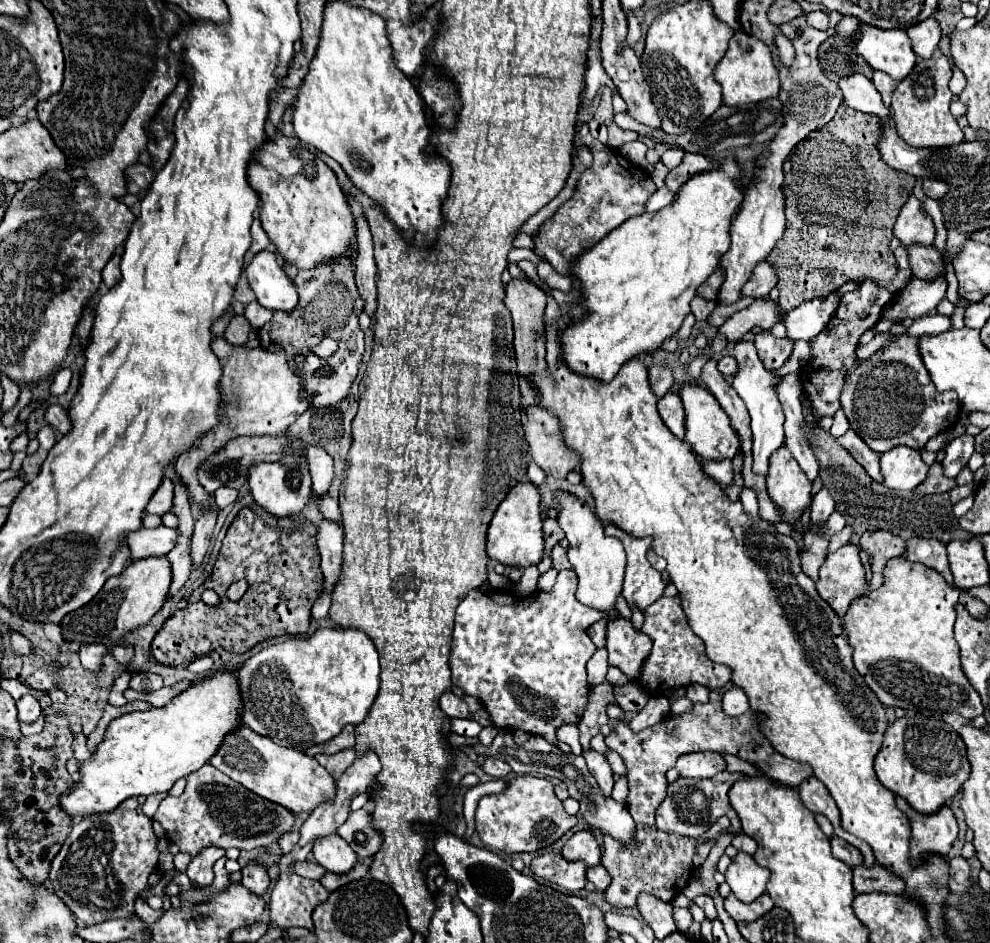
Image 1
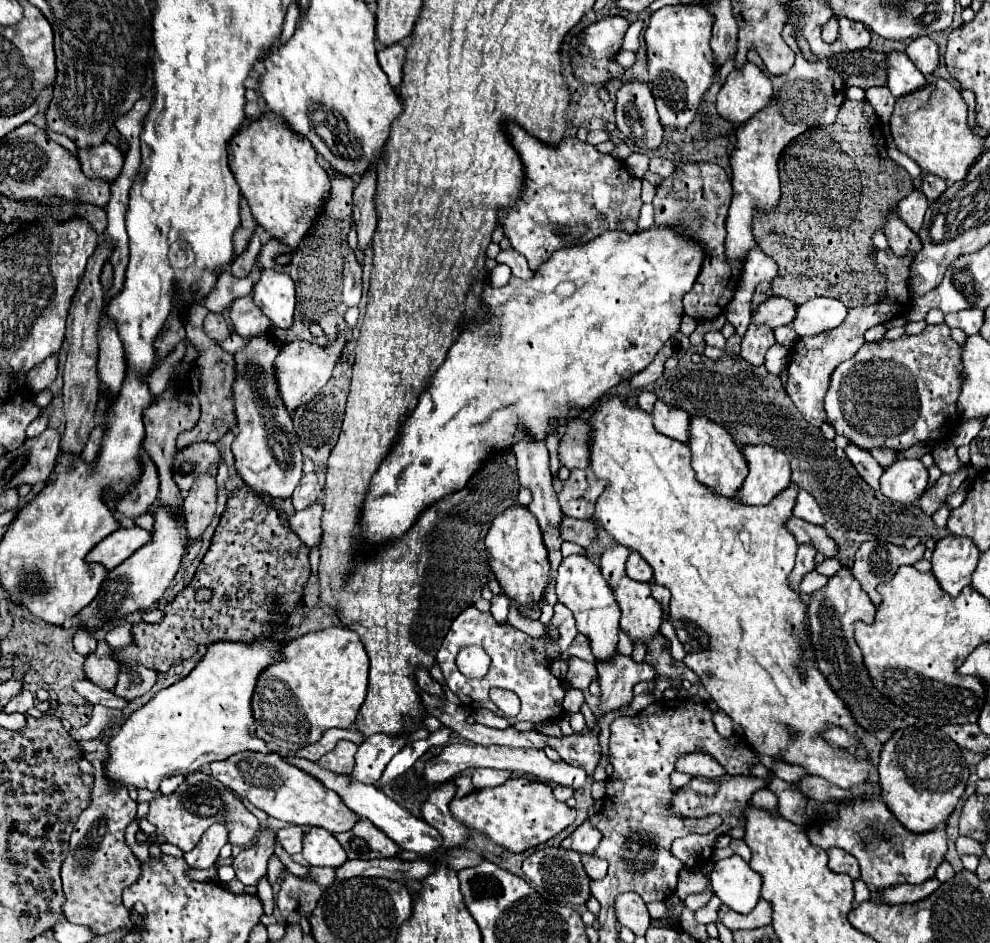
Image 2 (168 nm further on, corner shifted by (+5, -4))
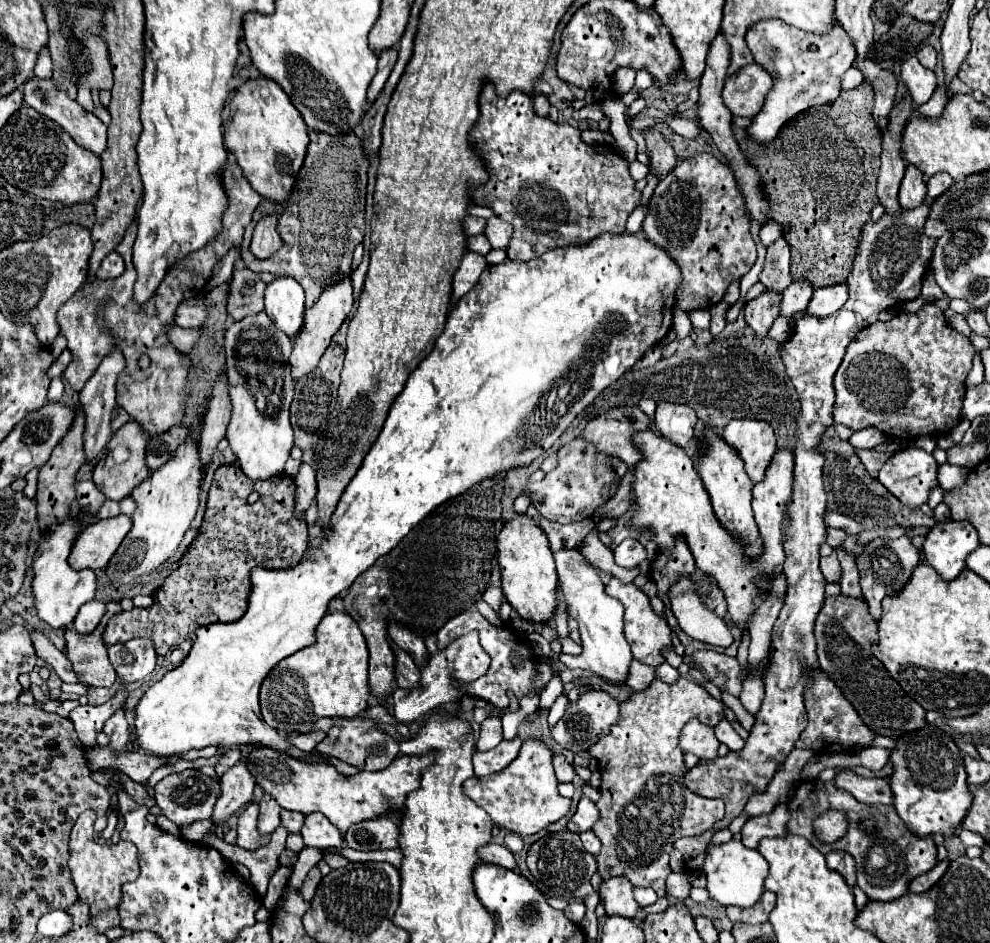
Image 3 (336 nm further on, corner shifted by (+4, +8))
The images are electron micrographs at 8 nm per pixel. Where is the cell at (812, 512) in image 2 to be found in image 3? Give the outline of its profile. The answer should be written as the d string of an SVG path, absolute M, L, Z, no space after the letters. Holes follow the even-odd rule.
M826 511L824 513L824 523L826 527L834 527L834 529L842 529L842 531L848 531L850 535L856 535L862 531L862 527L858 523L854 523L852 519L848 517L842 517L840 513L836 511Z

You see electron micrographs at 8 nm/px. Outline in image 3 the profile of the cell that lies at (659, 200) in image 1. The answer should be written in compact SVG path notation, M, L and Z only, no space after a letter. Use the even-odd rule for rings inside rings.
M638 205L638 207L634 209L634 213L628 217L628 223L626 223L626 231L628 231L628 233L638 233L638 231L642 229L644 215L648 213L646 209L648 209L648 205Z

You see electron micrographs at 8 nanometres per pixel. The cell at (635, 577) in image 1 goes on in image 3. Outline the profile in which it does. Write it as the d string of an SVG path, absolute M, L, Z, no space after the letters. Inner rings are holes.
M618 577L610 579L610 583L606 585L606 593L610 597L616 597L618 601L622 601L622 605L624 605L624 635L626 635L626 641L630 643L630 647L632 647L632 655L646 665L660 665L664 661L660 651L664 647L672 645L670 627L664 619L660 619L654 613L648 595L640 587L636 587L634 583L622 583Z

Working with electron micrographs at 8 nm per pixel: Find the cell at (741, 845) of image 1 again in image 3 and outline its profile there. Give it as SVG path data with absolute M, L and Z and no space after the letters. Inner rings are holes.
M780 803L770 815L752 817L744 823L744 827L740 831L742 843L750 849L756 849L764 837L784 835L786 823L788 823L788 807L786 807L786 803Z

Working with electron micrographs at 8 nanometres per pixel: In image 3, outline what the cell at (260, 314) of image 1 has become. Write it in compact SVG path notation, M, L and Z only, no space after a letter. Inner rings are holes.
M234 269L226 305L228 315L234 321L240 321L246 315L256 315L264 311L264 287L266 283L258 277L258 273L250 269Z

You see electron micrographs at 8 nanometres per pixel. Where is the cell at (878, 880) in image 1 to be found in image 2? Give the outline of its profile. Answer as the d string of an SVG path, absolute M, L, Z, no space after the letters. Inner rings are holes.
M933 877L933 879L927 879L925 883L921 885L899 885L887 893L883 893L883 901L889 903L889 905L899 905L899 903L917 903L925 897L929 897L935 889L939 887L939 881Z

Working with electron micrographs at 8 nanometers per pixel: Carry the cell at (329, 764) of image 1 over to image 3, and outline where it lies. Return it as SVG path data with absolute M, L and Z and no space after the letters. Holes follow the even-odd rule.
M354 717L354 719L336 719L334 727L328 731L326 739L320 741L316 751L328 757L336 757L364 771L380 771L386 769L398 757L398 743L390 735L382 733L372 719Z

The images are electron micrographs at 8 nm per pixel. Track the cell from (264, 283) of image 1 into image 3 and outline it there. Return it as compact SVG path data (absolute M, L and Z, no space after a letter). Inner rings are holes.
M274 277L264 291L266 313L288 337L294 337L304 321L304 289L292 277Z

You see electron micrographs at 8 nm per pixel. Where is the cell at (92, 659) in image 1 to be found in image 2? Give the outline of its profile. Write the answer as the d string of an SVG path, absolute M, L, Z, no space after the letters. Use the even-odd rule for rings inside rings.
M77 629L73 637L73 647L79 655L89 655L91 651L95 651L95 637L85 629Z

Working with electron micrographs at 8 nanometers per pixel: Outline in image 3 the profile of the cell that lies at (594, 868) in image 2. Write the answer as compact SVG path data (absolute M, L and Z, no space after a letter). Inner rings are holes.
M582 833L580 835L580 839L582 839L582 845L584 845L584 849L586 851L590 851L590 855L598 855L600 853L600 847L602 847L602 843L600 843L600 839L594 835L594 833Z

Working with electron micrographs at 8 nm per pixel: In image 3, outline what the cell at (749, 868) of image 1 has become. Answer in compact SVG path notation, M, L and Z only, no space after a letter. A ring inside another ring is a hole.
M728 841L710 847L704 861L704 873L708 879L708 893L714 903L726 907L752 907L764 893L764 877L768 875L768 861L756 851L742 845L742 841Z

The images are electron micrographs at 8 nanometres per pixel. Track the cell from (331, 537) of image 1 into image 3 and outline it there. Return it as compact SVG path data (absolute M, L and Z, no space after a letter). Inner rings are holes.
M302 463L298 475L296 475L296 515L302 515L308 511L312 501L316 499L316 473L310 465Z

